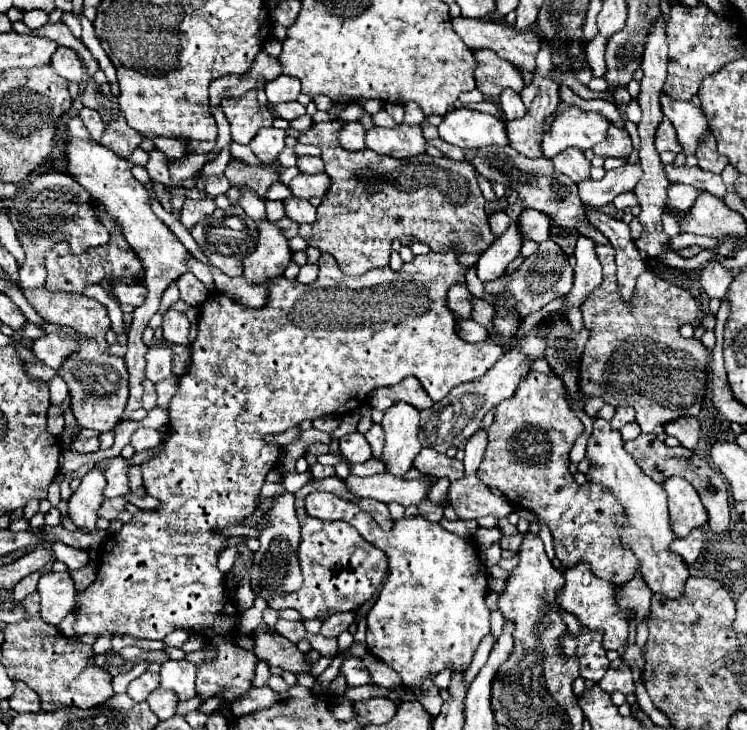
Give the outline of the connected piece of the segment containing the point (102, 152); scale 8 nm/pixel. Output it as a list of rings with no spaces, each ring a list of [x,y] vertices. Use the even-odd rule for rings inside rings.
[[[70,138],[64,154],[66,154],[66,162],[68,162],[66,172],[72,178],[76,178],[76,182],[80,182],[80,186],[84,186],[100,206],[104,206],[106,214],[112,216],[114,222],[118,222],[126,242],[138,254],[142,266],[146,270],[144,286],[148,290],[148,298],[132,314],[134,320],[132,320],[132,328],[128,332],[128,354],[124,358],[126,366],[128,366],[128,374],[130,374],[130,398],[128,398],[126,412],[122,416],[122,420],[128,420],[128,414],[132,410],[142,408],[142,378],[144,378],[144,368],[146,368],[144,354],[148,352],[148,348],[142,342],[142,332],[148,326],[148,320],[158,312],[162,292],[168,288],[168,284],[172,284],[178,276],[188,272],[188,268],[186,268],[188,250],[164,226],[164,222],[152,212],[148,190],[132,176],[132,172],[130,172],[132,162],[130,160],[118,158],[112,150],[108,150],[106,146],[102,146],[94,140],[82,140],[82,138]]]

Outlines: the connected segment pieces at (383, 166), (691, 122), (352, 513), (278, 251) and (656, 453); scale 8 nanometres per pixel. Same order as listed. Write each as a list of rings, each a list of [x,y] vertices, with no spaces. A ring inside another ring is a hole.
[[[344,120],[338,122],[320,122],[310,130],[302,132],[298,142],[316,144],[322,150],[322,160],[326,164],[324,172],[332,178],[330,190],[324,194],[322,204],[318,206],[316,222],[302,224],[298,234],[306,240],[308,246],[328,252],[336,258],[338,268],[346,276],[362,276],[372,268],[386,266],[390,260],[390,246],[398,238],[416,238],[418,242],[446,242],[446,246],[460,246],[462,252],[482,254],[494,242],[490,232],[488,214],[484,212],[484,196],[476,182],[476,170],[468,162],[454,162],[450,158],[432,158],[428,154],[398,160],[392,156],[380,156],[372,150],[348,152],[338,142],[338,130],[344,126]]]
[[[660,94],[660,106],[664,116],[672,122],[678,134],[678,142],[684,148],[684,154],[694,154],[698,148],[698,140],[708,130],[708,122],[704,112],[694,102],[674,100],[666,94]]]
[[[314,492],[306,498],[306,512],[318,520],[344,520],[352,524],[364,540],[376,544],[388,556],[388,576],[382,592],[366,616],[366,644],[368,650],[396,670],[406,688],[420,688],[428,676],[436,676],[444,668],[466,670],[472,656],[484,636],[490,634],[490,612],[484,604],[488,594],[488,574],[478,556],[478,544],[474,538],[460,538],[444,530],[436,522],[428,522],[422,516],[402,518],[394,524],[390,532],[378,528],[374,518],[360,510],[356,502],[344,500],[330,492]]]
[[[260,222],[258,232],[256,252],[244,258],[244,278],[252,284],[266,284],[270,278],[284,274],[292,260],[292,250],[288,238],[274,222]]]
[[[640,434],[636,440],[632,442],[624,442],[624,448],[634,456],[636,464],[640,466],[640,470],[650,476],[654,482],[664,482],[670,476],[682,476],[684,480],[688,480],[696,492],[700,494],[700,500],[708,512],[708,526],[712,532],[724,532],[730,524],[730,506],[728,506],[728,488],[726,488],[726,480],[720,472],[716,472],[714,468],[710,468],[710,464],[696,456],[694,452],[690,452],[684,446],[676,446],[670,448],[664,442],[660,442],[656,438],[656,434]]]

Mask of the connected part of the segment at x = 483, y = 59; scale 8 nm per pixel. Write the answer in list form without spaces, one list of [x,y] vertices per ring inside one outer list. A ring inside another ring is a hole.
[[[476,50],[476,88],[486,96],[500,96],[504,88],[512,88],[514,92],[522,92],[524,82],[520,72],[508,62],[498,58],[492,50]]]

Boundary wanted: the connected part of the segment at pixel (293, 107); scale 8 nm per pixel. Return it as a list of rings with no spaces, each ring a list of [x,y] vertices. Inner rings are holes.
[[[284,102],[284,104],[274,106],[274,114],[284,120],[296,120],[306,114],[306,108],[300,102]]]

